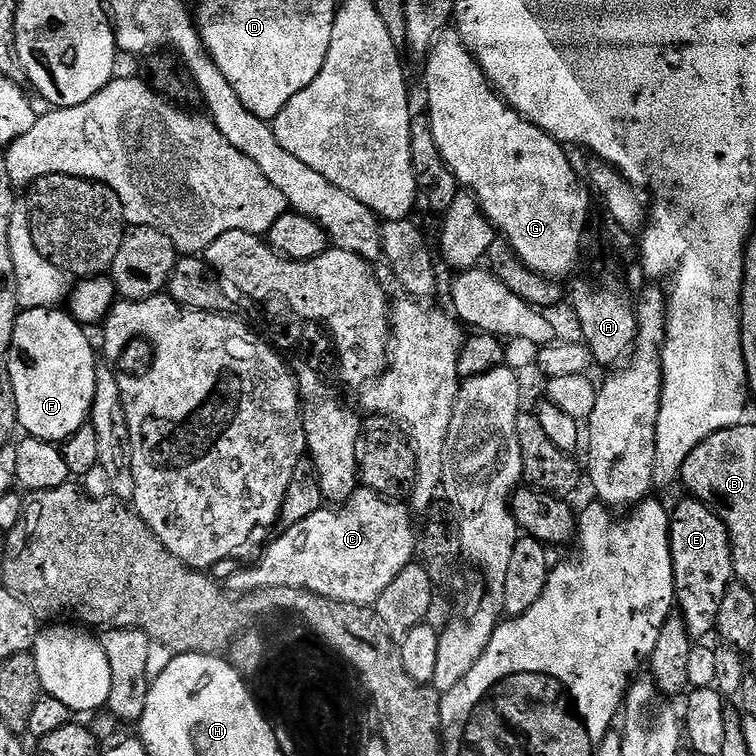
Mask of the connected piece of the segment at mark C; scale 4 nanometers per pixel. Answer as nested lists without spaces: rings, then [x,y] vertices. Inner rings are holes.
[[[360,486],[339,510],[332,506],[319,508],[310,514],[310,518],[302,518],[298,526],[283,529],[279,533],[281,536],[265,550],[264,557],[253,568],[237,574],[239,591],[247,594],[257,592],[259,588],[300,588],[327,600],[375,605],[382,590],[402,574],[406,565],[413,563],[418,552],[418,528],[412,525],[413,513],[392,500],[395,499],[384,497],[373,488]]]

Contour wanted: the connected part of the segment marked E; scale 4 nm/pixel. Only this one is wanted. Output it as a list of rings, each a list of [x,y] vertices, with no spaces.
[[[687,498],[670,512],[668,537],[674,566],[678,615],[684,619],[689,636],[713,635],[716,632],[718,609],[726,590],[734,583],[732,570],[732,544],[720,517],[702,501]]]

